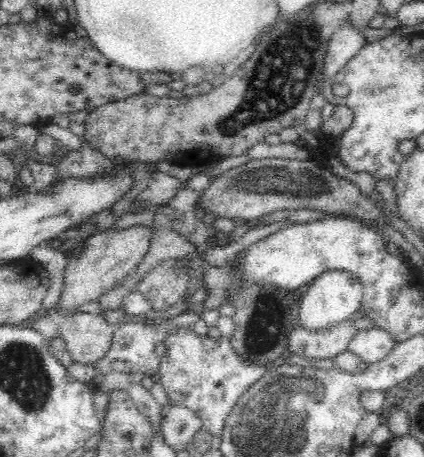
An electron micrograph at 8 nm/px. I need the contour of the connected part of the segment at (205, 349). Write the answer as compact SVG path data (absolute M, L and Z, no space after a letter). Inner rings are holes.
M178 330L174 334L168 335L164 339L166 344L166 353L162 358L156 360L158 373L160 374L160 382L168 395L169 404L182 405L192 410L196 417L200 417L202 428L206 429L212 436L220 441L220 432L224 426L224 420L234 405L240 400L240 396L244 392L248 392L248 388L252 384L256 384L258 380L262 380L266 376L266 367L258 366L256 363L248 362L240 355L236 355L232 351L230 339L228 337L208 337L208 335L198 335L193 330Z

